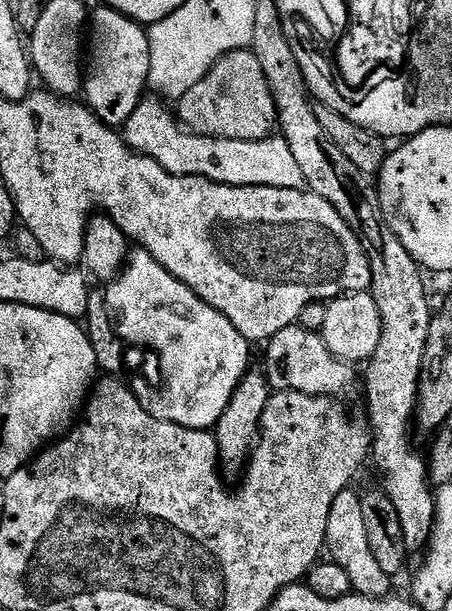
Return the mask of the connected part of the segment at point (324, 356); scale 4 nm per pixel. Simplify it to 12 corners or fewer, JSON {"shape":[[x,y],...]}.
{"shape":[[299,325],[267,340],[269,388],[341,397],[357,368]]}

